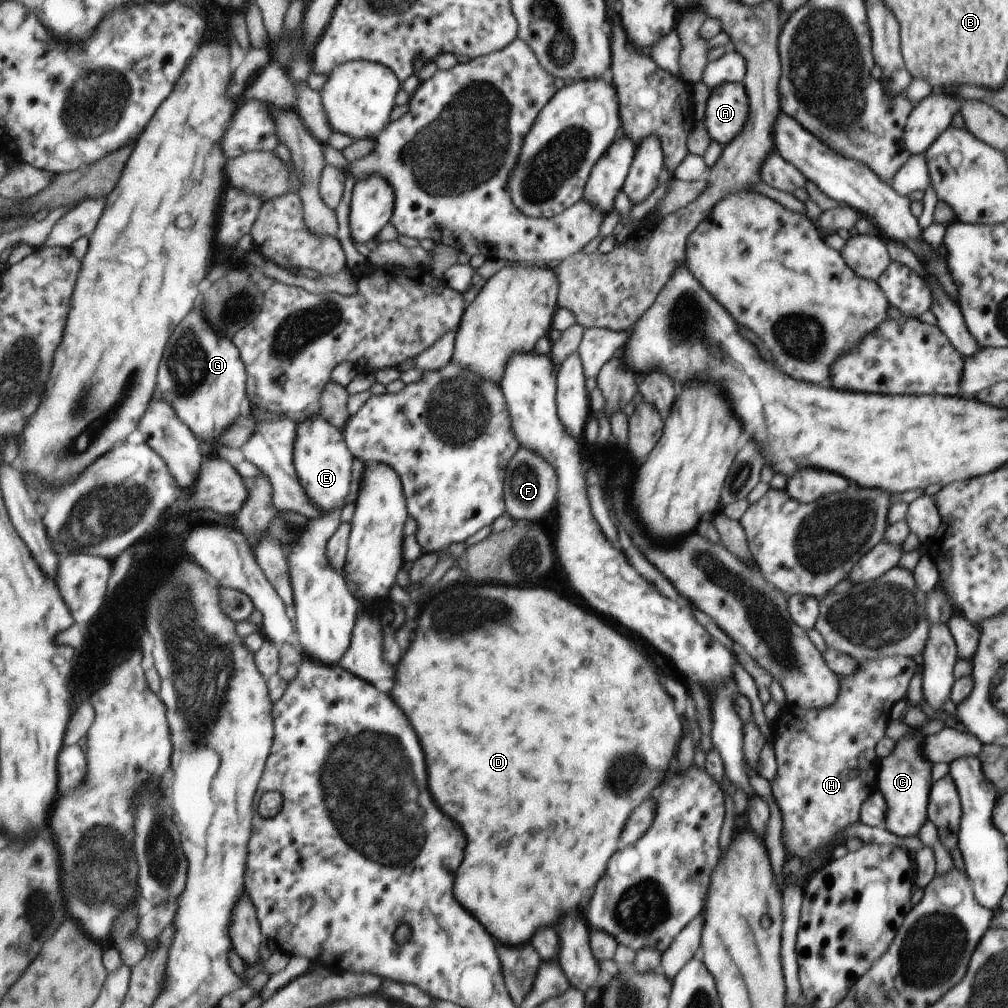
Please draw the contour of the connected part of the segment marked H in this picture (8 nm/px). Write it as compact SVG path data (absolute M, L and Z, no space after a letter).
M894 656L879 659L865 659L857 662L852 675L840 678L839 694L835 703L820 710L789 706L794 722L773 724L776 738L769 742L773 748L776 770L770 784L770 791L781 817L780 841L790 857L797 857L802 863L809 863L821 855L832 841L837 841L842 831L857 823L859 806L872 792L875 792L875 772L865 772L867 764L875 762L875 744L879 744L887 726L887 716L893 702L907 699L909 680L918 662L911 657Z

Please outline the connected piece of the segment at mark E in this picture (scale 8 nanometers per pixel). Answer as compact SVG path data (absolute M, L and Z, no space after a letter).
M321 413L310 419L300 419L295 441L294 463L308 495L324 510L324 514L343 509L353 484L351 468L353 464L357 464L357 457L345 442L343 430L331 424Z

